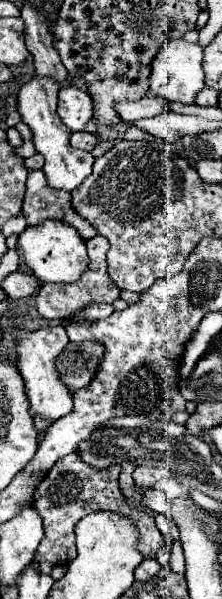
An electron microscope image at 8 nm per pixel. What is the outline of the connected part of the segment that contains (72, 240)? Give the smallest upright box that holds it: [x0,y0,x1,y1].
[17,221,89,283]

